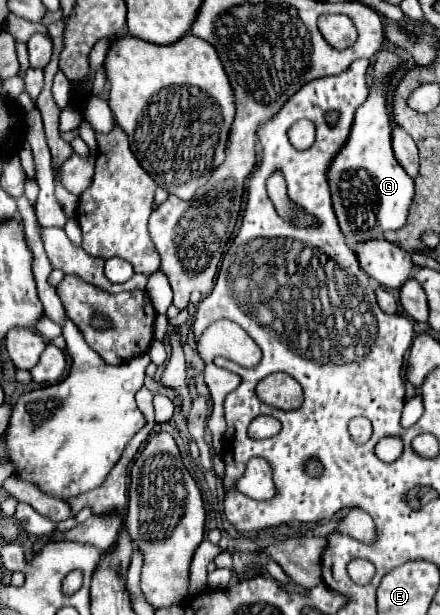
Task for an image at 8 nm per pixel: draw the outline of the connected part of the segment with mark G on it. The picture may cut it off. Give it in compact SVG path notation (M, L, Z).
M382 48L376 54L368 98L356 110L348 142L332 160L328 170L334 212L348 246L352 248L360 242L380 238L388 230L400 230L406 226L408 210L414 200L414 180L394 158L390 144L390 130L394 122L388 114L388 84L398 70L404 70L404 64L406 62L392 50Z

